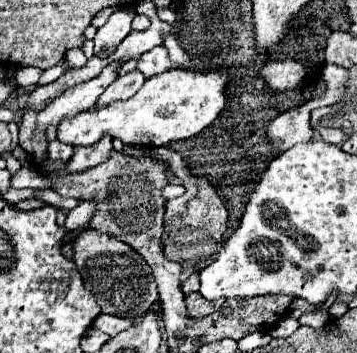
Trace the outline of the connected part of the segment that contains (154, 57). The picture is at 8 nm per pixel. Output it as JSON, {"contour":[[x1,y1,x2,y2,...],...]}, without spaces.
{"contour":[[158,46,152,52,142,54,140,62,138,62,138,70,144,74,146,79,152,78,160,72,168,72,170,68,174,68,174,64,170,62,168,52,166,52,164,46]]}

